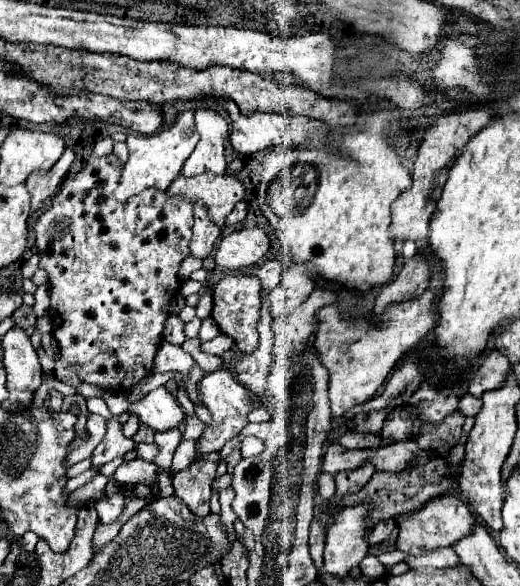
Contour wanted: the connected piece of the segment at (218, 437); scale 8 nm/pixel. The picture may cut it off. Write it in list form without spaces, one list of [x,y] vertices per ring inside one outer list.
[[[220,367],[212,373],[206,373],[202,377],[202,381],[200,381],[200,399],[212,413],[212,425],[204,429],[204,433],[200,437],[198,453],[220,451],[228,439],[234,439],[248,425],[248,413],[256,407],[254,405],[256,403],[254,393],[248,387],[244,387],[242,383],[238,383],[234,371],[224,369],[224,367]]]

